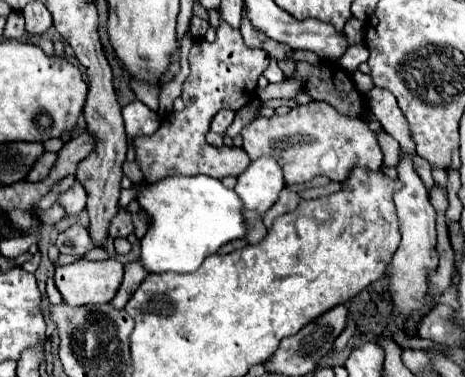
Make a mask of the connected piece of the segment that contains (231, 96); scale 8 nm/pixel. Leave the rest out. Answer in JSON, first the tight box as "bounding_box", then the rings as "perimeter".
{"bounding_box":[135,21,269,181],"perimeter":[[[221,21],[217,29],[217,41],[207,43],[205,39],[195,39],[189,53],[191,73],[183,83],[185,109],[172,112],[165,117],[161,125],[151,137],[137,137],[135,151],[141,171],[145,173],[145,181],[161,181],[171,175],[209,175],[215,179],[223,177],[239,177],[251,163],[249,155],[243,148],[211,147],[205,141],[209,131],[209,123],[219,109],[237,111],[247,105],[257,93],[257,79],[269,65],[269,55],[263,49],[249,49],[241,33],[231,29],[225,21]]]}

